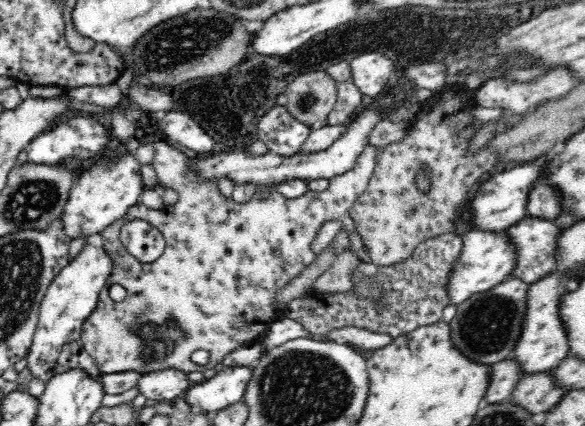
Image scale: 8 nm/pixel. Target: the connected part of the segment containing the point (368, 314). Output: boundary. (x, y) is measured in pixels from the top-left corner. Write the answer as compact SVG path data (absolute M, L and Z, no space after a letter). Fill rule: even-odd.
M447 233L439 238L425 239L417 245L412 255L401 263L383 267L373 262L360 261L350 273L352 286L344 292L319 290L311 284L301 295L286 303L284 315L296 321L308 333L307 338L313 340L329 339L331 331L355 327L366 329L371 333L389 335L395 338L408 334L418 327L439 321L443 317L443 309L451 304L449 298L449 279L451 273L461 259L463 249L462 235ZM365 279L374 281L380 298L373 302L371 298L357 294L357 283Z

